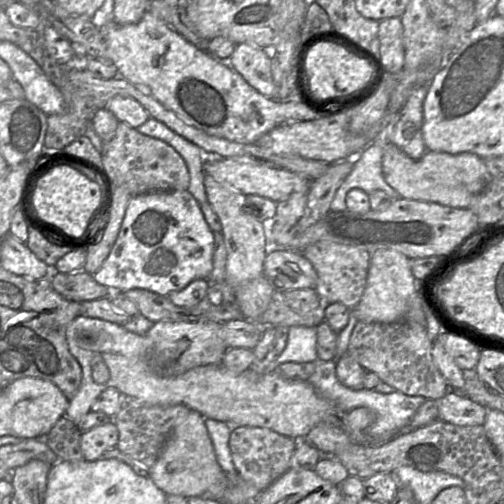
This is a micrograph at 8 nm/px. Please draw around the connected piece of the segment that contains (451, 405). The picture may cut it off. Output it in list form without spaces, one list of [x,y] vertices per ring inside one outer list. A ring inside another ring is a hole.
[[[449,390],[448,393],[437,401],[439,420],[459,426],[484,425],[488,409],[473,401],[466,395]]]

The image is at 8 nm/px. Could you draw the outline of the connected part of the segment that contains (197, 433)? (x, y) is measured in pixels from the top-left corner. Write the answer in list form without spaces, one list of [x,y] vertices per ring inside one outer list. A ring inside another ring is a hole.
[[[190,410],[188,415],[176,424],[156,463],[149,470],[151,480],[166,495],[180,495],[186,499],[202,497],[225,474],[217,462],[214,447],[205,426],[205,419],[200,413]]]

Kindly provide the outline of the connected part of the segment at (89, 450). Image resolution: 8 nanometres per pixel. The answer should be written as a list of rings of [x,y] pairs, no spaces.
[[[114,420],[83,432],[81,434],[81,451],[84,460],[101,459],[105,451],[117,447],[118,439],[119,433]]]

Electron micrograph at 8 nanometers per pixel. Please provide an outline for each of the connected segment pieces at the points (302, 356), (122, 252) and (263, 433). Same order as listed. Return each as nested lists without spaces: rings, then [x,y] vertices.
[[[305,326],[289,327],[288,341],[283,352],[276,357],[277,367],[281,364],[308,363],[318,360],[316,328]]]
[[[188,189],[134,195],[108,257],[93,275],[111,292],[145,289],[168,296],[194,280],[208,279],[213,269],[213,252],[214,233]]]
[[[233,427],[229,439],[232,461],[238,475],[261,492],[272,485],[290,468],[290,460],[298,447],[297,440],[280,435],[270,429]]]

